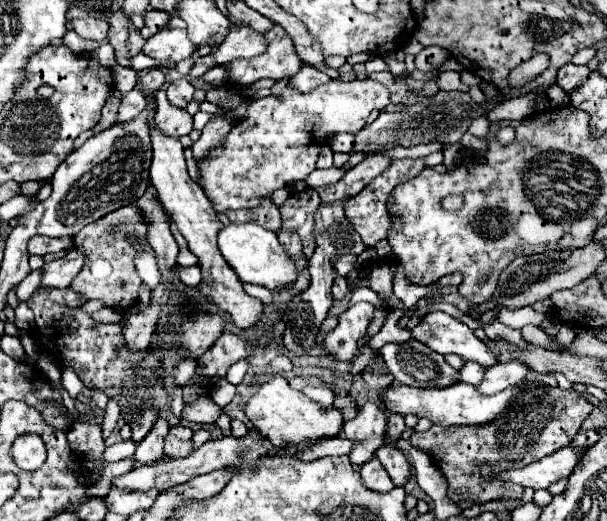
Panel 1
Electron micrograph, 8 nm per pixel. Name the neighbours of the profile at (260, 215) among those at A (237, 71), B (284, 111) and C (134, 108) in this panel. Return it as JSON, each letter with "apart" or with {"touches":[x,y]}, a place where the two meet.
{"A":"apart","B":{"touches":[250,208]},"C":"apart"}

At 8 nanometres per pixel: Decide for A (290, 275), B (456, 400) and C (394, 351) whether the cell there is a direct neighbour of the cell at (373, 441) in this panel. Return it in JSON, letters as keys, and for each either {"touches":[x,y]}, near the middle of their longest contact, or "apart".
{"A":"apart","B":{"touches":[382,405]},"C":"apart"}

